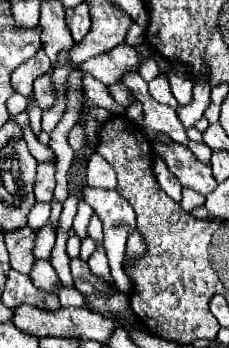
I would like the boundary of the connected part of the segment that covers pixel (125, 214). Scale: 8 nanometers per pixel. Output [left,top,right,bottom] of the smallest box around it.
[83,188,135,292]

